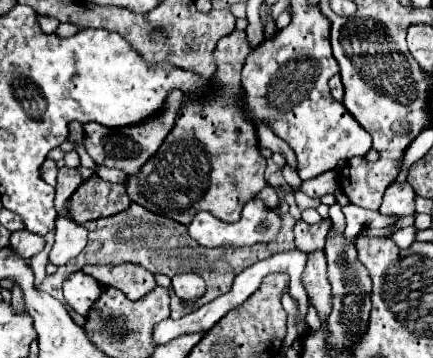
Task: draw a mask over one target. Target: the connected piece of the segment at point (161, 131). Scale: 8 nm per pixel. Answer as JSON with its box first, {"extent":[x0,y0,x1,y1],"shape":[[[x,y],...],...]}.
{"extent":[83,90,183,174],"shape":[[[175,90],[167,96],[165,100],[165,108],[163,112],[159,112],[159,116],[151,116],[151,120],[143,120],[143,124],[133,124],[127,128],[107,128],[95,122],[87,122],[83,126],[85,130],[85,150],[87,154],[99,164],[99,166],[107,166],[107,168],[119,168],[125,174],[135,174],[139,172],[139,168],[151,158],[155,156],[155,152],[159,150],[159,146],[163,144],[163,140],[167,138],[167,134],[171,132],[171,128],[175,126],[175,120],[179,116],[181,110],[181,100],[183,100],[183,92]]]}

